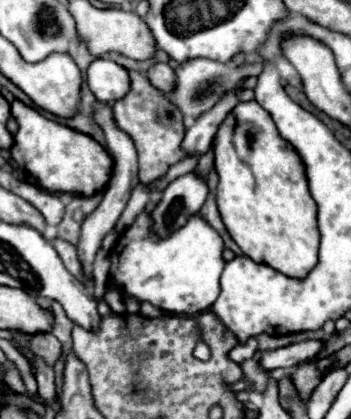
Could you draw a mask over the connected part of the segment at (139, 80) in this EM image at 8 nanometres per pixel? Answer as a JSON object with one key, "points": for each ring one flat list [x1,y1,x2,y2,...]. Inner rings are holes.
{"points":[[130,70,130,90,124,98,114,104,114,116,118,126,134,140,138,150,138,164,140,164,140,182,150,184,156,178,164,176,166,170,184,158,180,142,184,138,184,124,180,112,164,100,164,94,156,88,150,88,148,80,136,70]]}

